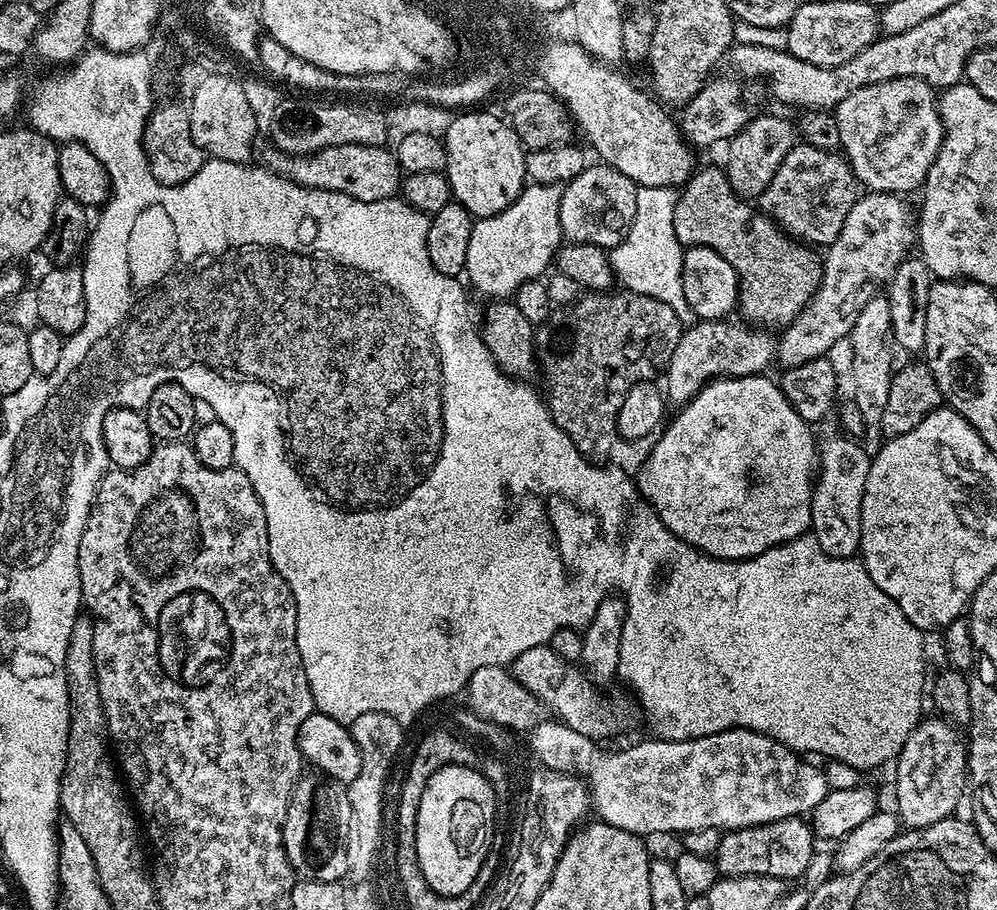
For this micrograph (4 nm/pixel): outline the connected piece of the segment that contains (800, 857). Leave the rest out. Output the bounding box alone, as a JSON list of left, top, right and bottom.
[714,816,818,882]

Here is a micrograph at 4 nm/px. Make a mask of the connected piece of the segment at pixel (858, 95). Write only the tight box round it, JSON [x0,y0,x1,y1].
[832,78,944,194]

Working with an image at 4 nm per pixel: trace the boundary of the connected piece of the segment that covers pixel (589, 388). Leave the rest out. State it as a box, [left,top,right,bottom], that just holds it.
[534,291,682,462]

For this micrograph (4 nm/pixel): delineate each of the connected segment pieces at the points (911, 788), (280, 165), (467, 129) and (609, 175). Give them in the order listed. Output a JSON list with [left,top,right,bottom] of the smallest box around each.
[[894,718,968,830],[259,144,402,202],[442,110,526,218],[559,164,638,250]]

